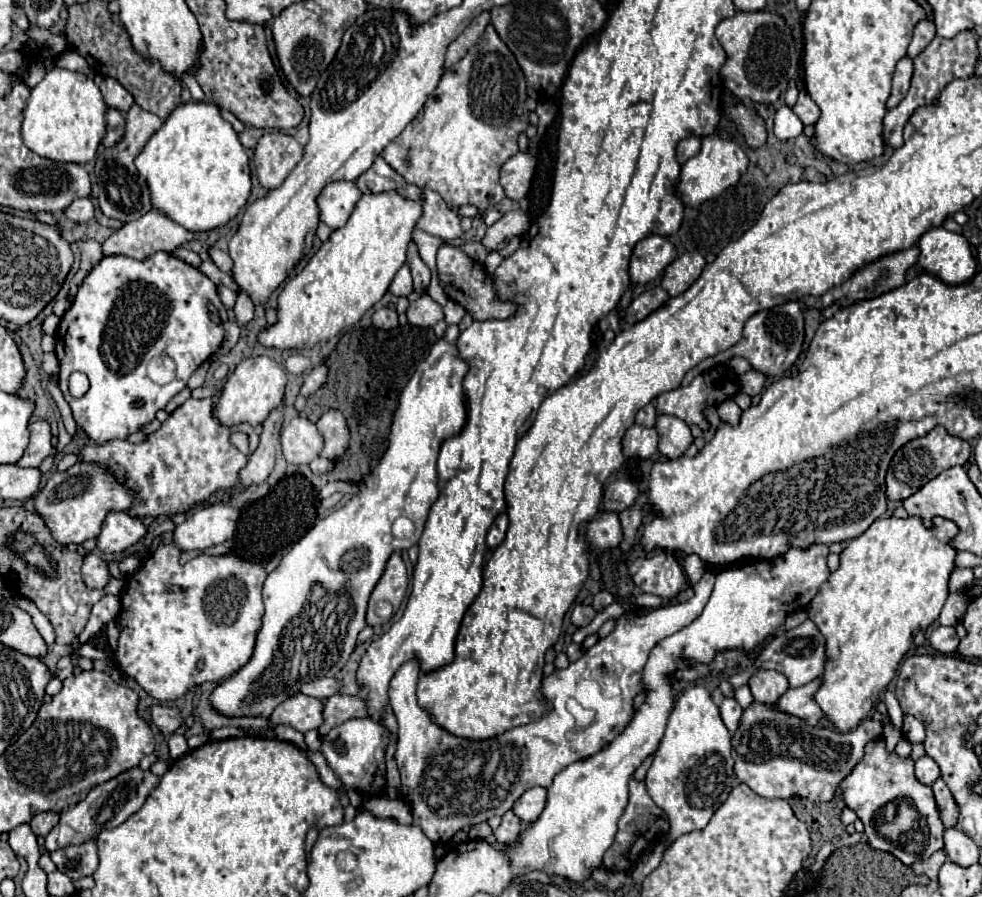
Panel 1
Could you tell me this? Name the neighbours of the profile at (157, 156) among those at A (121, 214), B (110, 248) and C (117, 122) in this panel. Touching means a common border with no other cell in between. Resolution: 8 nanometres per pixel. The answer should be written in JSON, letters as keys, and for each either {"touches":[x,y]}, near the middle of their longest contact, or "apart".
{"A":{"touches":[139,171]},"B":{"touches":[177,223]},"C":"apart"}

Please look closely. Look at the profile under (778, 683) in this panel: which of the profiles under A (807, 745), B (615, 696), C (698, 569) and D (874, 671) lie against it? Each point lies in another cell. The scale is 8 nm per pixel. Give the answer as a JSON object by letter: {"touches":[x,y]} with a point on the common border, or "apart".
{"A":{"touches":[764,702]},"B":"apart","C":"apart","D":"apart"}

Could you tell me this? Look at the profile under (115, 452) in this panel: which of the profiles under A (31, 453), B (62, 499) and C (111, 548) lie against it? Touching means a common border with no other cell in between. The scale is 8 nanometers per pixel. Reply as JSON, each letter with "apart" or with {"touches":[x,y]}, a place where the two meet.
{"A":"apart","B":{"touches":[113,476]},"C":{"touches":[134,517]}}

